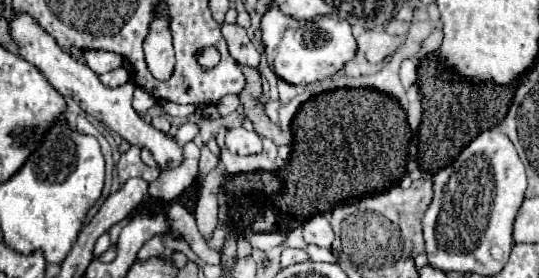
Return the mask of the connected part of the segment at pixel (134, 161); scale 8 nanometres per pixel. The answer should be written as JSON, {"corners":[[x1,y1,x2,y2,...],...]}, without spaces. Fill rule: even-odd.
{"corners":[[131,147,127,153,123,153,123,155,121,155,121,161,117,163,117,175,119,175,119,183,121,183,121,185,123,185,127,179,131,179,131,177,143,177,145,181,155,181,159,173,161,173,161,169,147,167,147,165,141,161,137,147]]}

